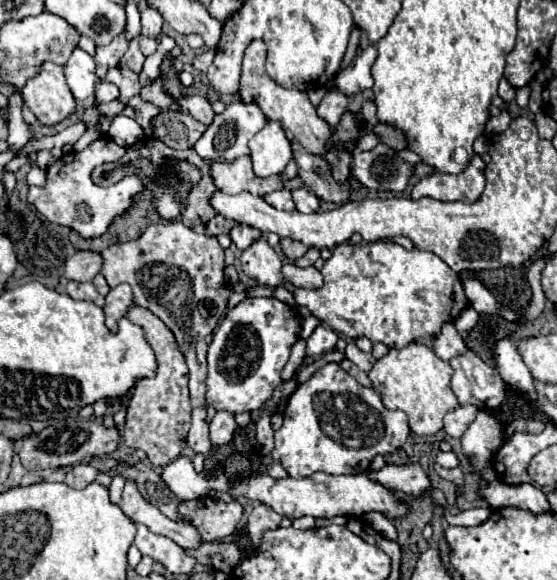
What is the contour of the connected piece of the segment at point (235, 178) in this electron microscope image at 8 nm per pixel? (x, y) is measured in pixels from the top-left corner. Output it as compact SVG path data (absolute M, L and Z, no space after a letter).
M248 155L238 157L236 161L230 161L230 163L228 161L206 161L206 165L210 167L210 175L214 179L214 185L222 193L230 193L230 195L248 191L252 195L264 197L266 193L272 193L272 191L282 189L282 187L286 187L286 189L306 187L300 177L294 177L290 181L284 181L280 175L272 175L266 179L256 177Z

